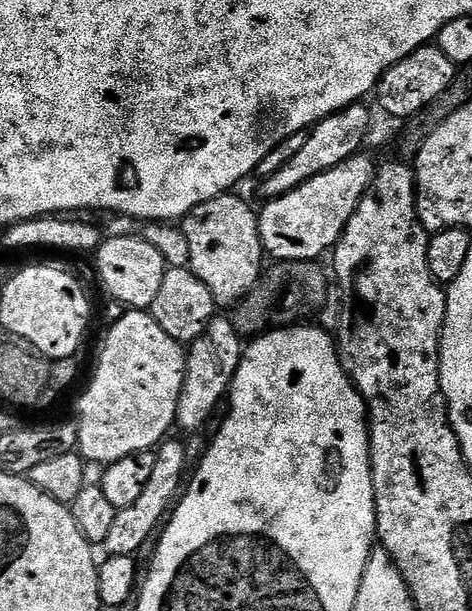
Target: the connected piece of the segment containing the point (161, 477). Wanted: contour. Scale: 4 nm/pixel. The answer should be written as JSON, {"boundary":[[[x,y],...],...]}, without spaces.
{"boundary":[[[164,439],[155,452],[153,474],[149,474],[149,482],[146,484],[145,490],[141,490],[137,502],[133,502],[133,506],[119,509],[113,527],[109,529],[109,535],[105,537],[105,542],[101,546],[107,556],[135,556],[139,554],[139,551],[146,546],[147,539],[151,535],[153,535],[152,537],[156,535],[157,529],[164,523],[168,513],[172,511],[185,484],[183,471],[187,468],[187,448],[181,441],[171,439]]]}

